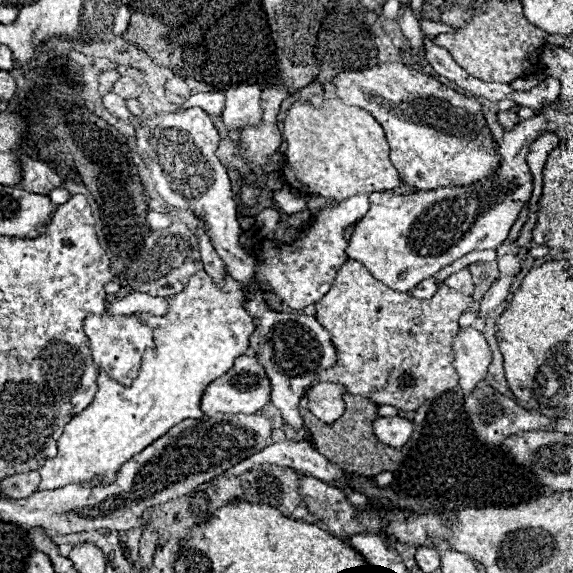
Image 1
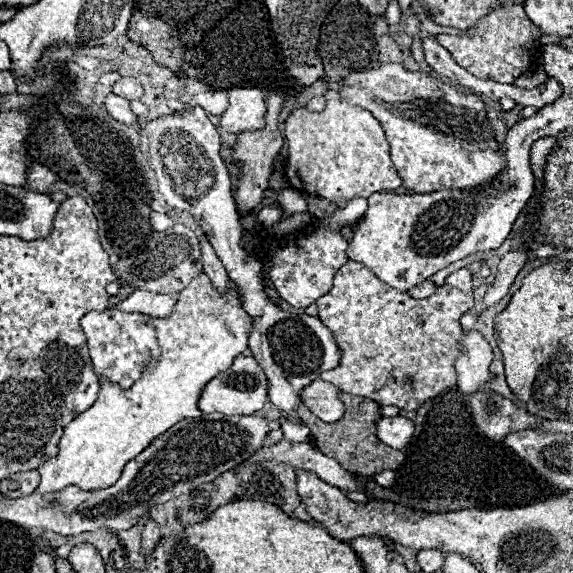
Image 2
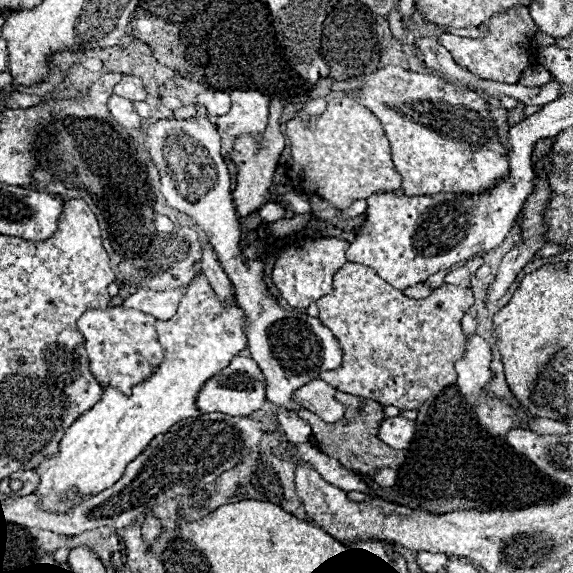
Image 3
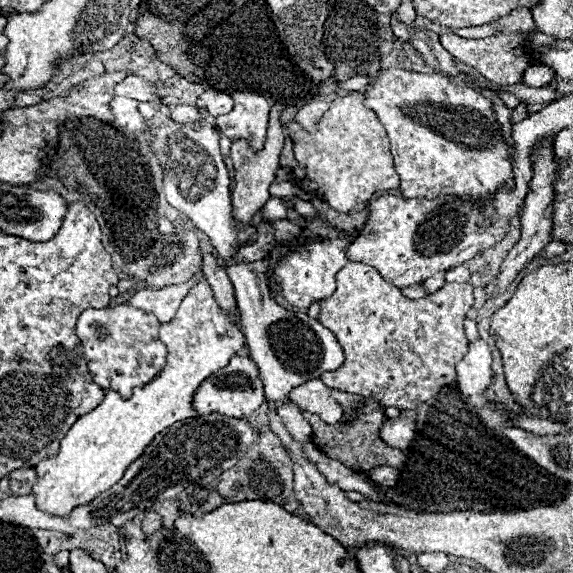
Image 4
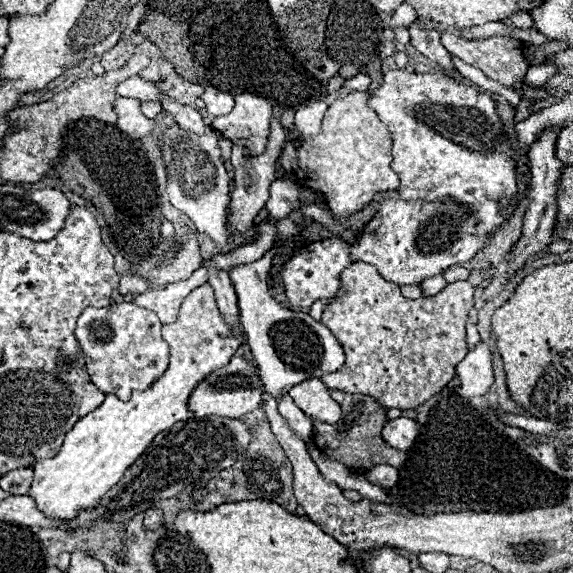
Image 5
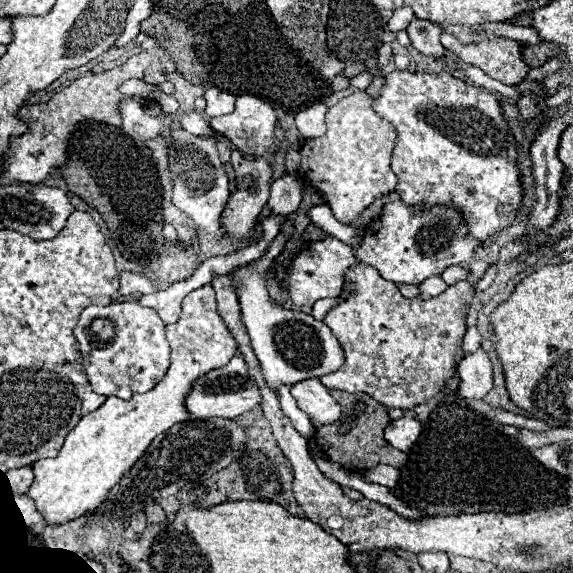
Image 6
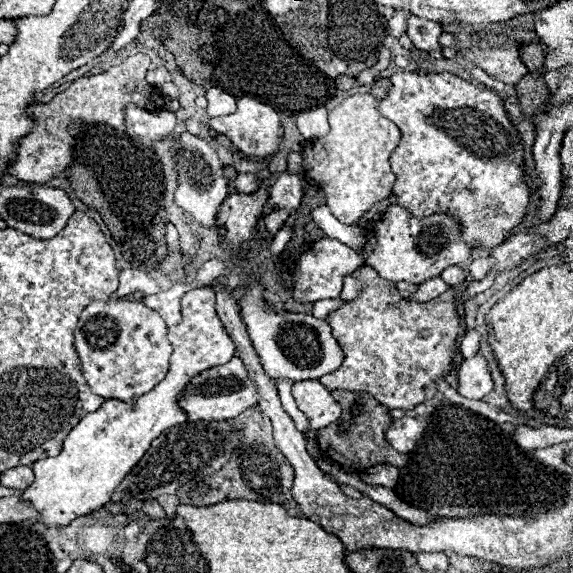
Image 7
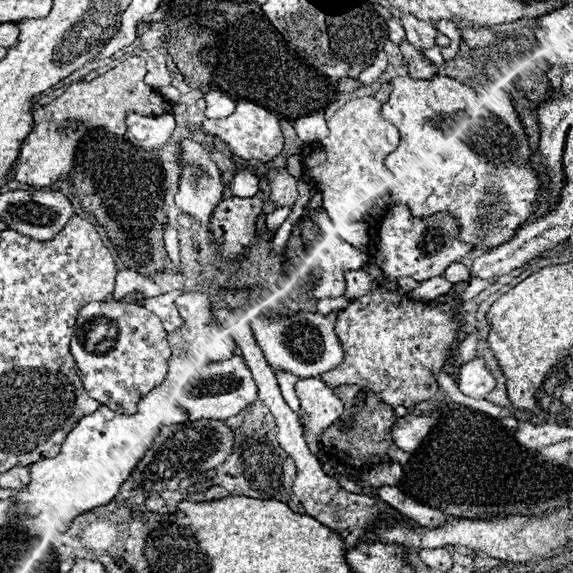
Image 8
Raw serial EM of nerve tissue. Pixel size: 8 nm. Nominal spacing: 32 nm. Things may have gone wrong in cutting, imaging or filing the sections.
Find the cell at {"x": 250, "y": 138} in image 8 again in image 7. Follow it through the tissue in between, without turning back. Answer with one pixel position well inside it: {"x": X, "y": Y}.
{"x": 255, "y": 128}

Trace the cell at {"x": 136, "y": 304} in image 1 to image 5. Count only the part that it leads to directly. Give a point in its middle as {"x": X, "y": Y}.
{"x": 167, "y": 302}

